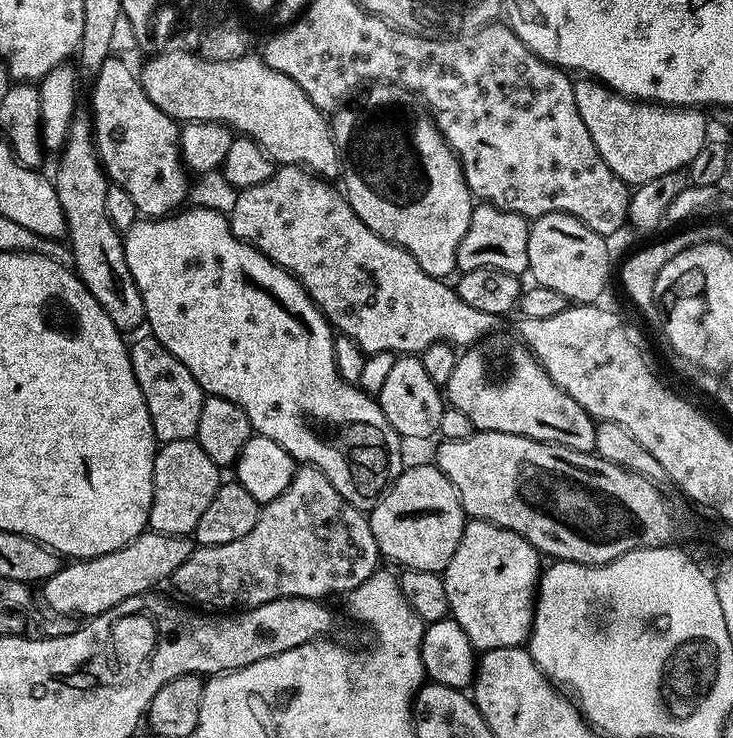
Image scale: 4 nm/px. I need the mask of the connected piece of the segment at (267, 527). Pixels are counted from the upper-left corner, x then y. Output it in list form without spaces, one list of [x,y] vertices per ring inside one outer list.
[[[300,466],[292,485],[276,500],[261,507],[258,522],[250,534],[222,546],[197,547],[188,555],[186,562],[172,572],[170,584],[182,595],[189,596],[193,600],[191,603],[201,609],[247,610],[286,598],[323,601],[328,598],[324,596],[332,596],[335,592],[351,593],[378,571],[379,564],[376,563],[381,563],[381,560],[380,548],[368,525],[368,516],[346,502],[322,470]]]

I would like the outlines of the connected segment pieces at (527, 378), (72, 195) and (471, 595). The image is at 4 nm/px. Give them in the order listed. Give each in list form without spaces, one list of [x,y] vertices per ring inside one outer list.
[[[488,342],[473,347],[469,352],[457,359],[454,374],[446,385],[446,396],[451,407],[462,410],[462,414],[470,418],[473,429],[518,434],[531,440],[545,440],[547,444],[561,444],[579,452],[592,452],[595,449],[597,421],[548,377],[546,370],[523,343],[492,345],[492,342]]]
[[[77,111],[73,116],[68,141],[58,159],[60,165],[56,168],[54,183],[58,202],[62,202],[62,214],[66,214],[66,240],[72,243],[71,263],[74,271],[98,306],[106,310],[110,322],[114,322],[121,334],[129,334],[135,328],[143,329],[146,324],[146,306],[134,282],[134,274],[130,274],[130,266],[126,266],[121,233],[117,232],[106,214],[106,194],[110,181],[96,150],[94,125],[87,111]]]
[[[469,519],[465,523],[458,550],[454,550],[454,558],[450,558],[442,575],[451,619],[466,630],[466,638],[470,638],[473,648],[485,653],[498,647],[527,645],[528,637],[532,634],[532,620],[536,616],[536,598],[542,575],[540,560],[542,556],[536,547],[518,534],[485,520]]]

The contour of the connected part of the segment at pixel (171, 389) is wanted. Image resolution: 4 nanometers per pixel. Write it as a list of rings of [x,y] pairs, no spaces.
[[[154,338],[140,340],[130,348],[134,378],[144,395],[148,413],[152,419],[152,429],[160,444],[169,444],[179,440],[191,440],[198,430],[198,418],[202,414],[205,391],[199,382],[186,370],[162,342]]]

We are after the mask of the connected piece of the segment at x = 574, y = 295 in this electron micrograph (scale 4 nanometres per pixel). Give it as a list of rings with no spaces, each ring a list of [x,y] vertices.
[[[551,212],[546,216],[535,217],[528,230],[528,272],[535,283],[564,296],[565,301],[576,304],[590,304],[599,301],[604,287],[608,284],[608,271],[612,260],[608,257],[609,241],[594,230],[587,228],[581,220],[568,216],[565,212]]]

